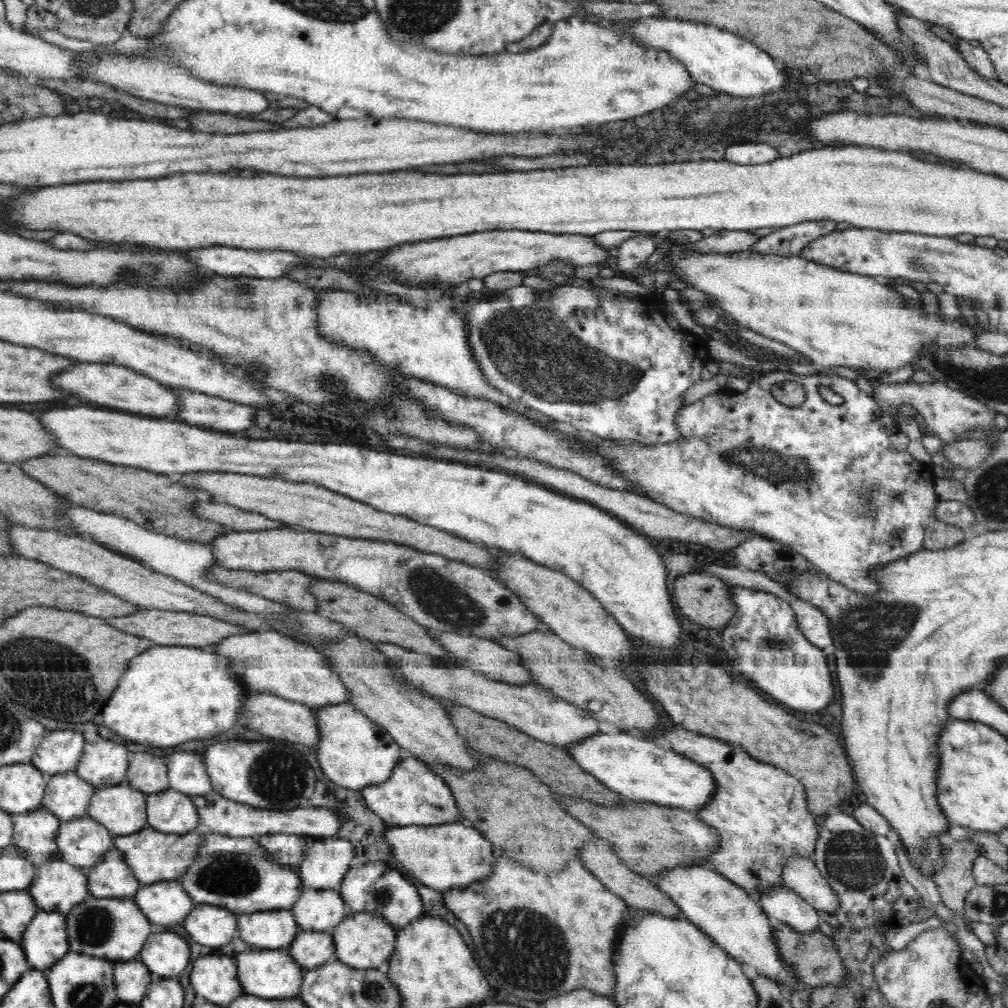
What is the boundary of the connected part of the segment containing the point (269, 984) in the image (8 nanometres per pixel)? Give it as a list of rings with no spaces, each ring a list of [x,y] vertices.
[[[284,950],[264,952],[242,952],[234,956],[237,960],[237,975],[244,994],[265,999],[284,999],[299,996],[304,968],[300,968],[292,955]]]

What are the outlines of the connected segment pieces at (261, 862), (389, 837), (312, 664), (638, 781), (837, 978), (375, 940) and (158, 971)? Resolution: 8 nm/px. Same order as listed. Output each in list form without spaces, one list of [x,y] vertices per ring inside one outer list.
[[[200,828],[204,844],[196,862],[179,882],[196,904],[209,904],[228,909],[234,914],[291,909],[306,889],[298,870],[268,859],[266,851],[252,837],[233,837]]]
[[[464,820],[454,824],[436,824],[436,826],[394,826],[380,837],[389,842],[393,857],[415,876],[434,890],[464,888],[466,884],[484,880],[494,868],[497,856],[493,844],[473,826]]]
[[[276,630],[228,636],[212,646],[218,655],[228,659],[228,669],[238,676],[238,681],[242,680],[257,693],[277,695],[310,708],[349,703],[348,690],[338,674],[330,669],[326,657],[312,645],[284,636]]]
[[[606,728],[567,750],[584,771],[625,800],[660,804],[697,814],[712,800],[716,790],[716,781],[704,765],[672,750],[664,750],[637,733]]]
[[[784,924],[780,928],[774,928],[774,941],[778,945],[781,958],[792,971],[798,975],[798,980],[803,984],[817,984],[818,988],[826,985],[842,984],[846,980],[846,967],[840,953],[836,950],[834,940],[820,932],[814,930],[812,934],[801,934],[795,928]]]
[[[366,911],[348,913],[342,922],[331,930],[335,948],[334,959],[356,969],[377,969],[382,962],[388,961],[392,956],[396,934],[396,928],[382,917],[376,917]]]
[[[174,932],[150,934],[138,960],[148,967],[155,979],[174,978],[190,964],[190,944],[193,943],[185,935],[178,936]]]

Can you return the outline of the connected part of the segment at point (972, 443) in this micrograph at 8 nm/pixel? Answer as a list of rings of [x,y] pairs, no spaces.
[[[973,438],[955,440],[952,444],[942,445],[942,452],[948,462],[952,462],[953,468],[978,468],[984,462],[984,458],[992,456],[992,447],[988,443]]]

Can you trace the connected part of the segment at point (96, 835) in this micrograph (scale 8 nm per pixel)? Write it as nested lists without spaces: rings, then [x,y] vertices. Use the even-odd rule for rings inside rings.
[[[92,818],[61,822],[58,828],[58,853],[64,862],[83,869],[98,864],[106,851],[114,848],[108,828]]]

